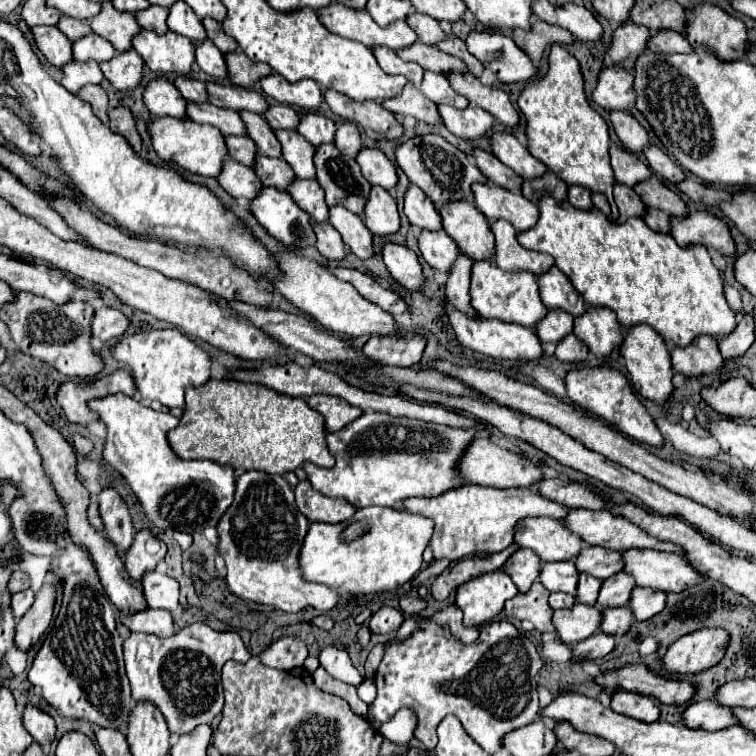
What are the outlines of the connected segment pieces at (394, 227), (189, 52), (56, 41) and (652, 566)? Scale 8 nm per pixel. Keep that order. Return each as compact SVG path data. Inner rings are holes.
M373 186L373 194L369 196L369 204L365 206L365 226L375 236L389 236L399 232L401 228L395 198L379 186Z
M141 30L133 48L143 56L149 70L159 76L189 76L195 62L195 46L189 38L175 32L153 34L151 30Z
M35 26L31 28L33 38L41 54L57 68L73 62L73 42L61 34L57 26Z
M625 550L621 552L623 572L635 578L637 586L663 592L681 592L697 582L697 574L679 554L661 550Z

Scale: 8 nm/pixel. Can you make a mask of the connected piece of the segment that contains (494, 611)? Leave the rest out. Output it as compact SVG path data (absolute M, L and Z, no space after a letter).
M497 570L461 584L457 588L455 606L463 612L465 626L483 626L497 618L505 600L513 598L517 592L513 580L503 570Z

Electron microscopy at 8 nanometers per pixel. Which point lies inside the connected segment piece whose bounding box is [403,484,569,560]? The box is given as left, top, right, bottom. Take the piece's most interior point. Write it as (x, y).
(469, 519)

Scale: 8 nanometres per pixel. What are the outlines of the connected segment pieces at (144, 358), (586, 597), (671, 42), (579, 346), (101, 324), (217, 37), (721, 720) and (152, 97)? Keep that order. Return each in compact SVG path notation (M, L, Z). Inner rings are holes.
M177 328L123 336L119 342L111 344L109 350L111 356L131 372L137 394L149 402L159 400L167 408L183 406L185 390L189 386L201 386L209 380L209 354Z
M581 574L579 576L579 584L577 584L577 596L575 596L575 600L581 602L581 604L585 604L585 606L593 606L595 600L597 600L599 588L601 588L601 580L589 578L589 574Z
M661 30L653 34L647 42L647 48L655 54L691 54L693 48L687 42L685 34L673 30Z
M569 334L569 338L565 338L565 342L559 342L555 350L555 358L563 362L583 362L587 360L587 356L589 356L587 346L579 342L575 334Z
M99 308L93 314L93 322L91 322L91 332L93 336L101 338L103 342L109 342L113 338L119 338L129 326L129 320L115 308Z
M205 18L205 20L203 20L203 26L205 26L205 30L207 30L207 38L209 38L223 54L237 50L235 38L229 38L229 36L223 32L223 28L221 28L219 22L215 22L215 20L211 20L211 18Z
M713 700L695 702L685 706L681 714L685 726L689 728L701 728L701 730L723 730L733 726L737 720L731 716L731 710L725 706L719 706Z
M165 78L149 82L143 92L143 100L153 116L171 116L171 118L187 118L187 100L181 92Z

